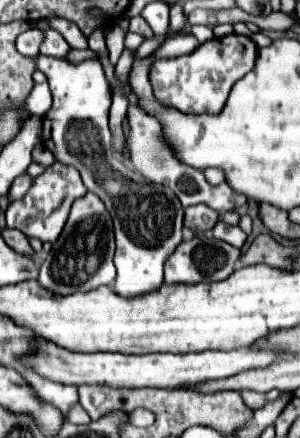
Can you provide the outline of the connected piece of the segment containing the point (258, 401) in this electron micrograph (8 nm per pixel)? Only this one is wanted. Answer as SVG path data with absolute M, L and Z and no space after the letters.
M252 390L242 392L242 398L244 398L246 404L248 404L250 408L254 408L254 410L262 408L262 406L268 402L268 396L266 396L266 394L256 394L256 392L252 392Z

